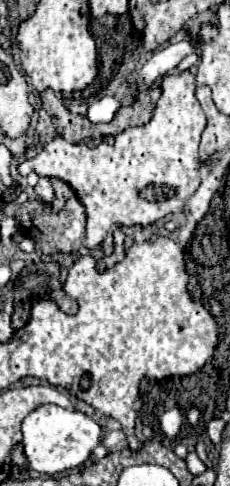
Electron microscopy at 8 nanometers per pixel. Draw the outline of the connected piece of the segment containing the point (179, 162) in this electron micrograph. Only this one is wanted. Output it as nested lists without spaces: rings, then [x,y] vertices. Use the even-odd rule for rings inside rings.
[[[192,72],[164,76],[160,84],[160,98],[152,110],[152,118],[146,126],[126,128],[114,138],[114,144],[98,144],[94,148],[86,144],[70,144],[62,136],[56,136],[34,158],[20,164],[20,174],[28,176],[30,170],[40,176],[62,176],[86,208],[88,224],[84,246],[94,250],[114,226],[150,226],[164,216],[186,212],[188,198],[194,196],[200,178],[200,136],[206,128],[206,116],[194,96],[196,84]],[[158,192],[176,192],[174,196],[160,200]]]

